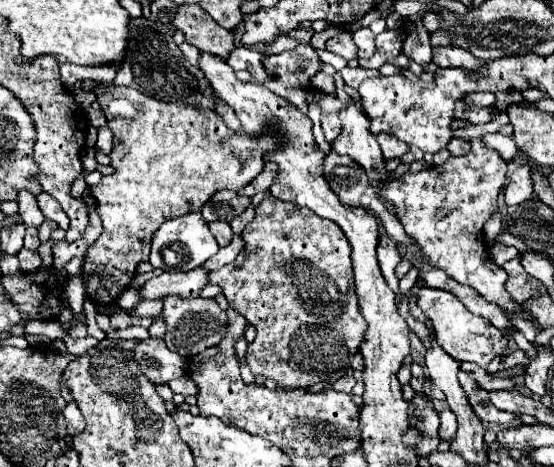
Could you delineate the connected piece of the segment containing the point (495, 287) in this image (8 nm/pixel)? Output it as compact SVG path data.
M474 138L470 154L460 158L450 156L442 166L432 166L416 174L406 172L398 180L390 178L382 196L396 206L396 216L406 234L418 240L418 248L430 256L434 266L442 268L456 282L472 286L488 302L512 310L520 318L532 320L504 290L506 272L490 262L482 236L484 224L498 210L498 196L506 182L506 172L508 164L502 156L496 150L486 148L480 138Z

